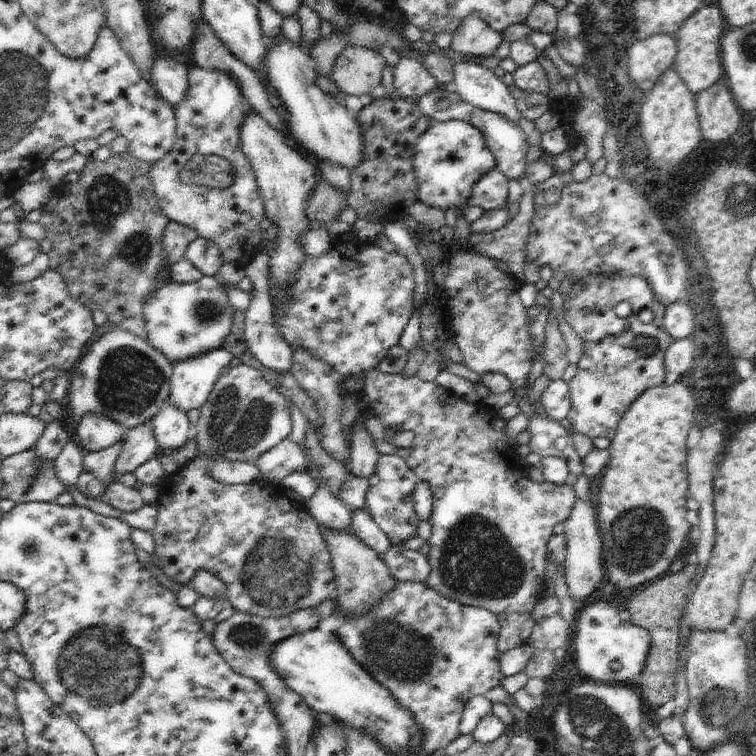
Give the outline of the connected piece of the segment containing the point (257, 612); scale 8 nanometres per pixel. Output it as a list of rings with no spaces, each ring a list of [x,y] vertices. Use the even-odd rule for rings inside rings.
[[[207,454],[205,456],[195,456],[179,472],[163,478],[161,484],[157,486],[159,488],[159,498],[155,502],[155,506],[157,506],[157,520],[155,520],[155,526],[153,526],[153,530],[149,534],[153,536],[153,542],[155,542],[155,556],[163,564],[163,574],[167,576],[167,580],[179,582],[179,586],[185,586],[185,584],[189,586],[189,582],[191,582],[189,578],[191,578],[193,570],[207,570],[213,576],[217,576],[223,582],[223,586],[227,588],[227,606],[235,608],[241,614],[251,614],[251,616],[259,616],[259,618],[265,618],[265,620],[267,618],[285,618],[285,616],[297,614],[301,610],[315,610],[323,600],[331,598],[331,594],[337,588],[337,582],[335,582],[335,576],[333,576],[333,570],[331,570],[331,556],[329,556],[329,550],[327,550],[327,544],[325,544],[325,536],[319,530],[319,524],[307,514],[307,510],[297,500],[289,500],[287,490],[281,484],[263,482],[263,480],[257,478],[255,482],[249,482],[249,484],[227,486],[227,484],[221,484],[221,482],[213,480],[209,470],[217,462],[223,462],[223,458],[217,458],[217,456],[209,458]]]

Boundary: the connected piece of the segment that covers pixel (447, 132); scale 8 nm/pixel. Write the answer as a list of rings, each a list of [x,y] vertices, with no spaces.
[[[461,120],[431,124],[429,130],[417,140],[413,154],[413,172],[419,188],[417,200],[441,210],[447,210],[449,206],[461,208],[461,204],[469,200],[473,184],[479,182],[483,174],[493,170],[495,164],[493,152],[485,146],[485,138],[475,126]]]

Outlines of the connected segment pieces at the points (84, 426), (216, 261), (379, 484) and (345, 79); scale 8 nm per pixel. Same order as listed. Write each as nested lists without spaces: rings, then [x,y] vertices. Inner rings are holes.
[[[85,414],[83,422],[75,428],[75,436],[81,444],[81,448],[89,454],[101,452],[111,448],[123,438],[125,430],[117,422],[111,422],[111,418],[101,418],[99,414]]]
[[[195,238],[187,246],[183,258],[187,258],[203,276],[215,276],[217,270],[225,264],[219,246],[205,238]]]
[[[379,454],[375,472],[369,478],[369,488],[365,494],[365,508],[369,510],[373,522],[383,530],[383,534],[389,536],[391,546],[399,546],[417,534],[419,518],[415,516],[415,510],[413,510],[413,492],[417,484],[419,484],[419,478],[407,466],[405,458]]]
[[[345,48],[333,62],[331,82],[339,88],[341,96],[363,96],[379,92],[381,72],[385,60],[377,50]]]

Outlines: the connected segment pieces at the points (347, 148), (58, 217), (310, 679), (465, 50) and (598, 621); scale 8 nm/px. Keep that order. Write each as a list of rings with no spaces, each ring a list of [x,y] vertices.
[[[277,38],[273,44],[267,40],[265,54],[265,80],[271,88],[275,88],[277,98],[289,112],[287,134],[295,138],[307,152],[313,156],[341,164],[347,170],[353,170],[363,160],[363,140],[357,120],[351,120],[345,114],[345,104],[337,100],[333,94],[325,94],[315,86],[317,72],[313,68],[313,58],[301,48]]]
[[[129,152],[111,156],[105,162],[89,158],[75,184],[55,186],[53,196],[41,208],[39,224],[45,228],[45,238],[63,238],[53,242],[49,256],[49,270],[55,270],[63,278],[69,296],[87,310],[105,312],[107,320],[117,328],[125,328],[137,334],[145,324],[143,306],[155,292],[157,272],[165,266],[161,234],[169,224],[169,218],[157,206],[153,182],[149,178],[151,166],[135,160]]]
[[[317,628],[305,634],[293,634],[271,648],[267,662],[279,674],[283,686],[299,694],[313,712],[331,714],[337,722],[363,730],[367,736],[377,738],[379,744],[393,754],[409,754],[419,746],[421,738],[419,730],[415,730],[411,712],[397,706],[389,690],[371,680],[363,666],[359,666],[347,648],[341,646],[339,638]]]
[[[469,14],[451,34],[449,48],[469,56],[495,56],[499,44],[501,34],[495,32],[489,24],[485,24],[479,14]]]
[[[589,602],[577,606],[575,620],[571,622],[569,648],[575,652],[575,664],[583,676],[599,684],[633,684],[643,672],[649,654],[651,636],[645,628],[617,618],[617,610],[605,602]]]

